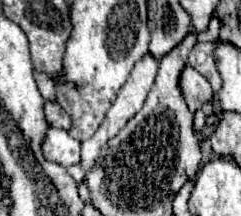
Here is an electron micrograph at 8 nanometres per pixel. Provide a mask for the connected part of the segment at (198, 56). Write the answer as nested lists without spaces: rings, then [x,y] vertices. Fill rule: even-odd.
[[[197,42],[189,54],[189,64],[209,80],[211,88],[217,92],[221,88],[221,76],[217,72],[215,60],[213,60],[213,44],[201,44]]]

